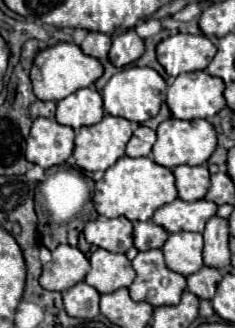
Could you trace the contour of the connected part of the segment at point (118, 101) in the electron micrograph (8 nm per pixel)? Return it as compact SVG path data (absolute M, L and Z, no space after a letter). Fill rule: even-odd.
M125 67L123 71L115 73L103 87L105 111L115 117L125 117L133 123L145 123L159 113L161 93L165 91L165 87L165 79L151 67Z

